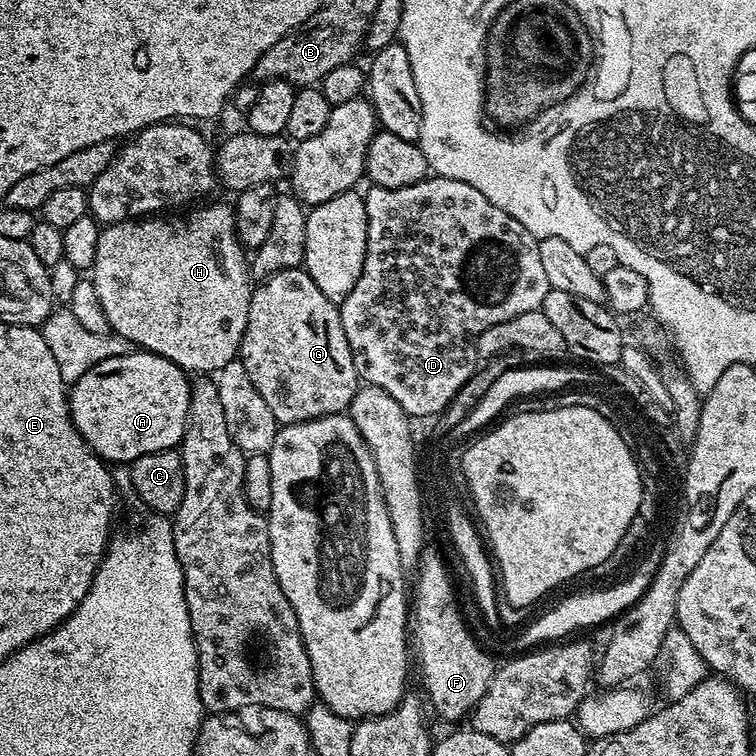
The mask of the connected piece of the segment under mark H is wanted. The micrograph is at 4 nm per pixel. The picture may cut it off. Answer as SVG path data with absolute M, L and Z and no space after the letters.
M207 204L188 210L193 212L153 214L101 227L98 254L94 254L90 269L109 329L136 342L140 350L158 354L189 374L214 374L226 362L237 359L254 287L246 249L235 230L233 205Z

